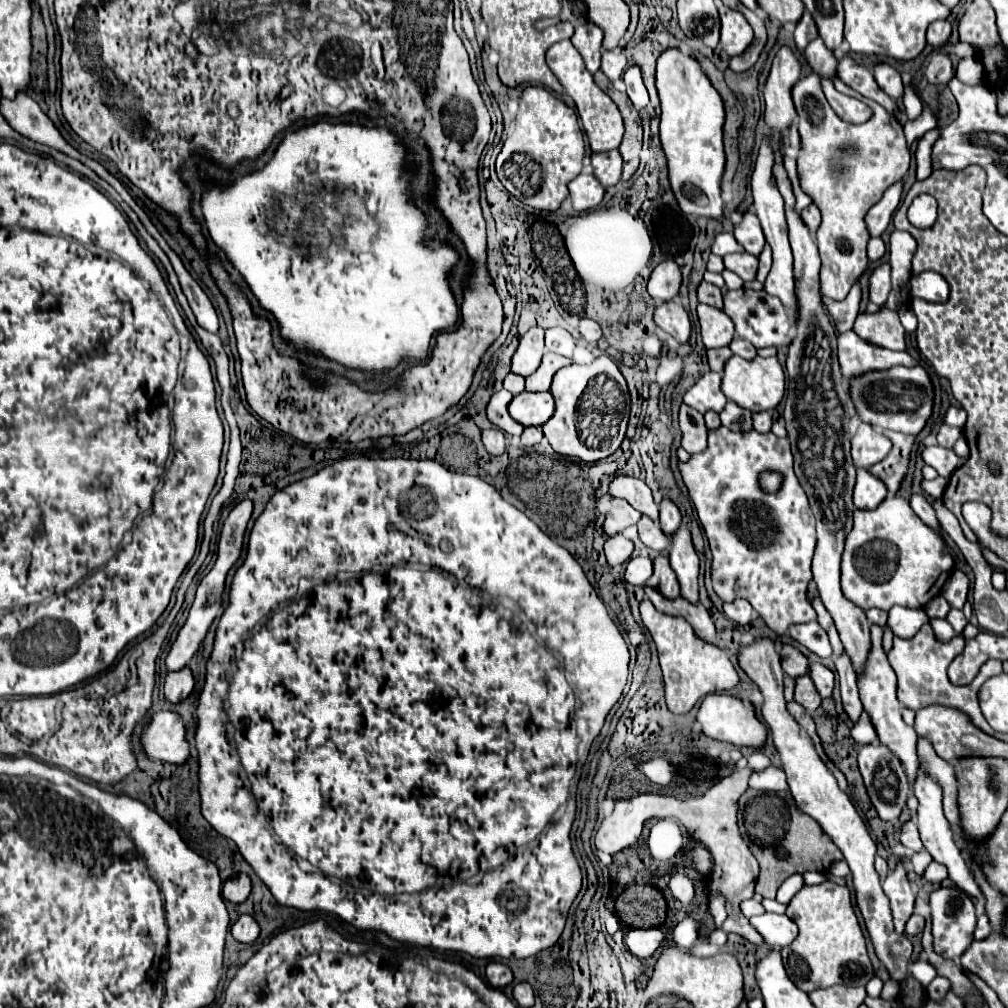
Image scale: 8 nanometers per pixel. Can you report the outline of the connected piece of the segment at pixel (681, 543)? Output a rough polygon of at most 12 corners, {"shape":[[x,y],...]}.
{"shape":[[673,534],[669,560],[681,596],[699,604],[699,556],[691,536]]}

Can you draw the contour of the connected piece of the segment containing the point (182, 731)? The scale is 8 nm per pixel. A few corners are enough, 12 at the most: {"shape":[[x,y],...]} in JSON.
{"shape":[[159,712],[141,734],[147,756],[185,764],[187,724]]}

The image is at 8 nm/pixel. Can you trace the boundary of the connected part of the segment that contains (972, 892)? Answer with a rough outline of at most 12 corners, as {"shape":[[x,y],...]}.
{"shape":[[921,772],[917,828],[925,850],[949,880],[983,898],[943,816],[941,788]]}

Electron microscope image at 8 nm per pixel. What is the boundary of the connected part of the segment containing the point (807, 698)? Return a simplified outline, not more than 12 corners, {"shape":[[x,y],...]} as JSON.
{"shape":[[807,674],[795,678],[795,702],[809,712],[821,696]]}

